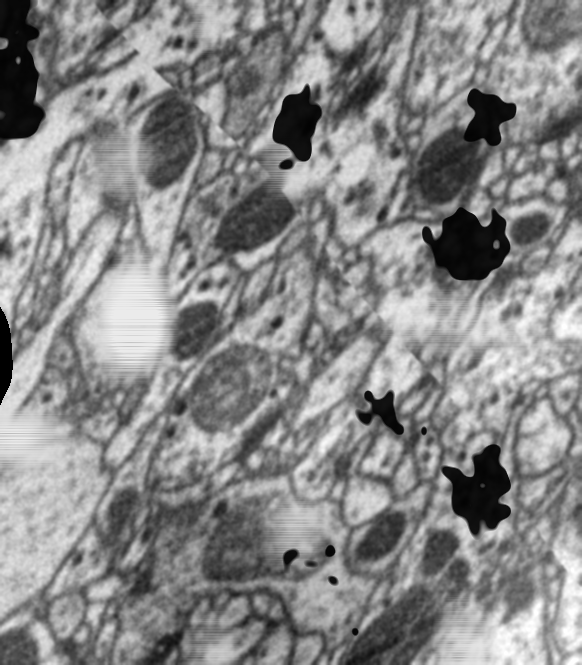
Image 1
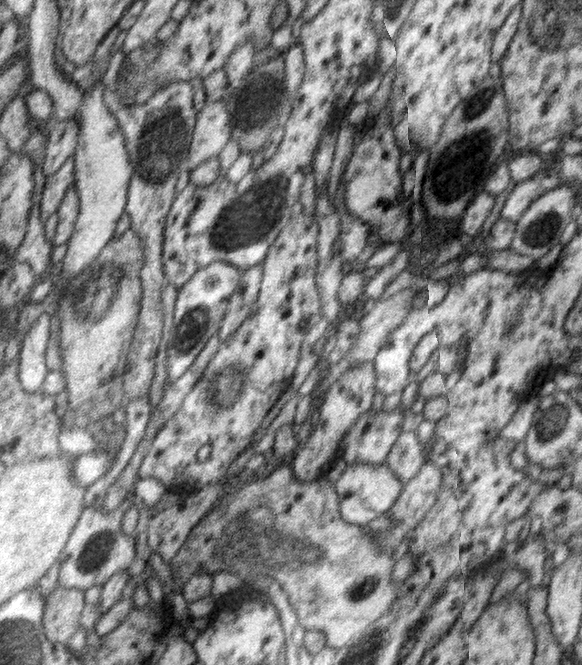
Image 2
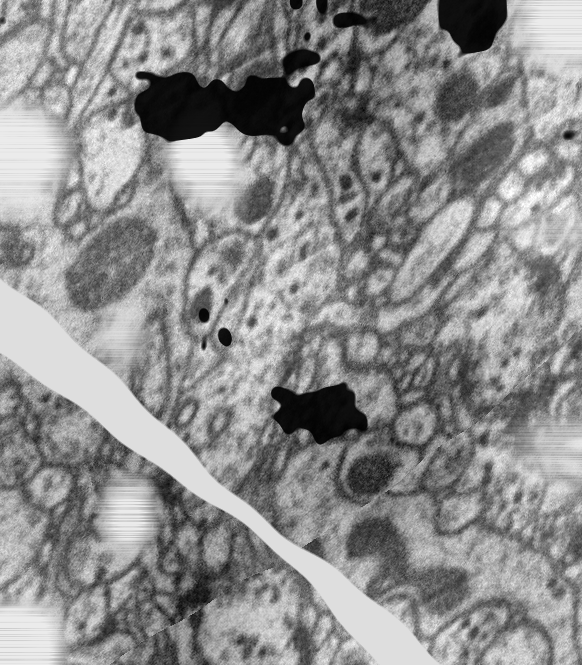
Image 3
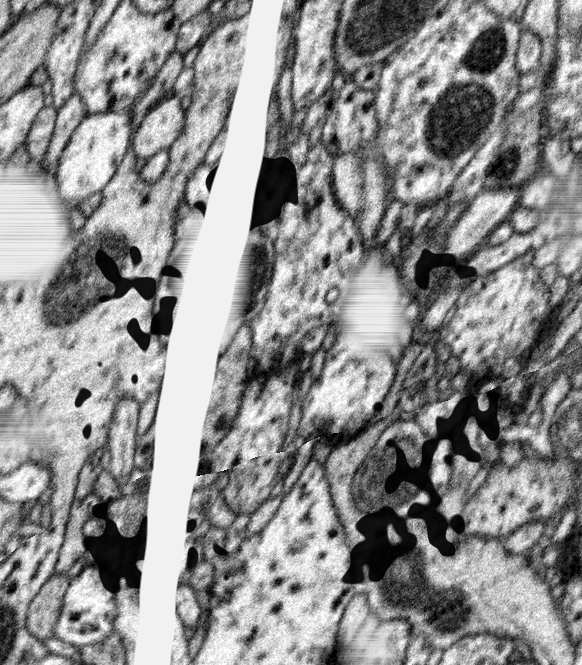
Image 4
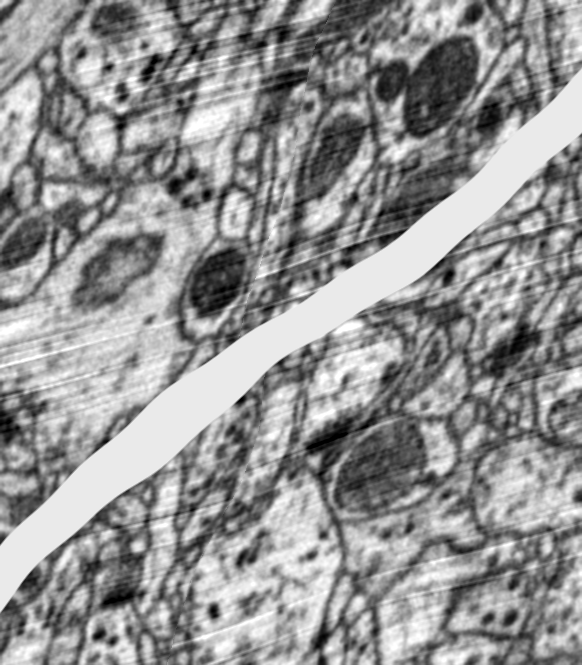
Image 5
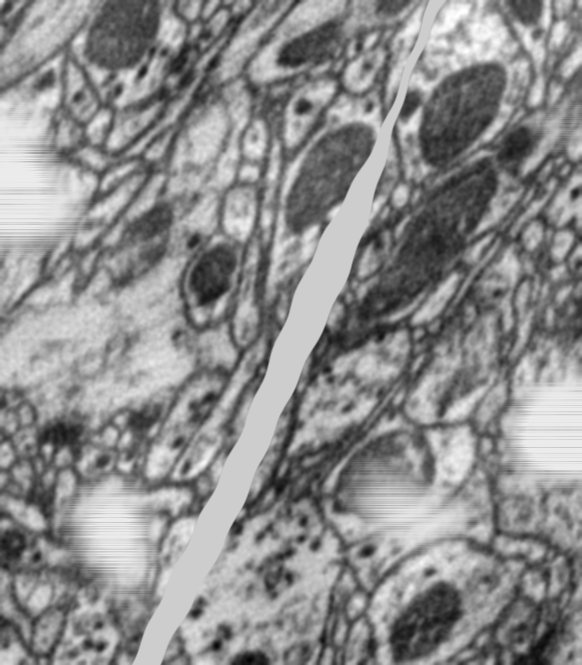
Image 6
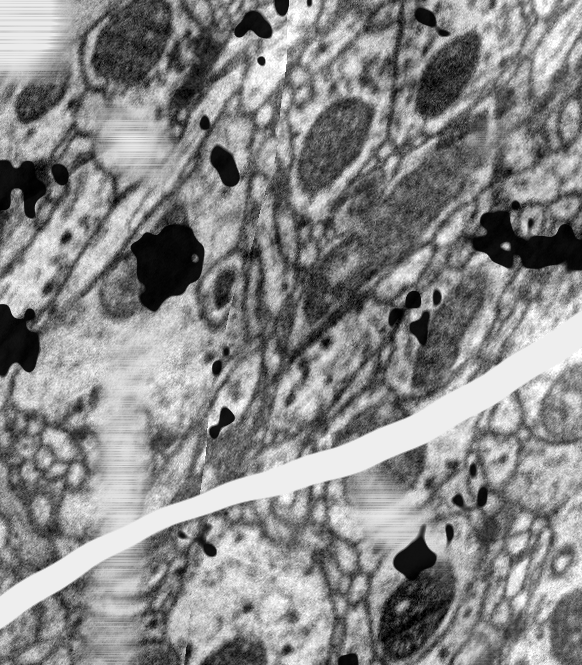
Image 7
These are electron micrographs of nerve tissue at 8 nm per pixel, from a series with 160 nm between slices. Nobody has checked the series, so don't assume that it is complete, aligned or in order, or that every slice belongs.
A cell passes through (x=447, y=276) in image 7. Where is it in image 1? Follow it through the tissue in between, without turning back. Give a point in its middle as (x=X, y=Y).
(x=405, y=479)

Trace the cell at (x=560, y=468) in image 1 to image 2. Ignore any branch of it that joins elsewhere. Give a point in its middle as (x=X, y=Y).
(x=516, y=338)

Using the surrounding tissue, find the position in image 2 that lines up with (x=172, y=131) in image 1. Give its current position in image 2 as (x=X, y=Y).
(x=164, y=132)

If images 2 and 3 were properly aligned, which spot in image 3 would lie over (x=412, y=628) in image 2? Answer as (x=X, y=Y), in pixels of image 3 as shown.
(x=434, y=594)

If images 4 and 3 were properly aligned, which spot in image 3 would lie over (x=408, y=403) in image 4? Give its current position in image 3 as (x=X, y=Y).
(x=404, y=390)

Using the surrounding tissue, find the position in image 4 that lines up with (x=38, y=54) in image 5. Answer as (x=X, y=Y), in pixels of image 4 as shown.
(x=44, y=64)

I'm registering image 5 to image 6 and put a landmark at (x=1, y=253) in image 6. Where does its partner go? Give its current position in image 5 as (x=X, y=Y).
(x=5, y=264)

